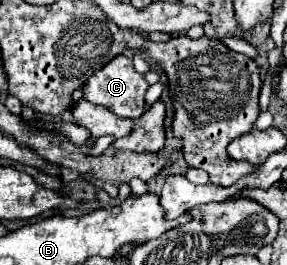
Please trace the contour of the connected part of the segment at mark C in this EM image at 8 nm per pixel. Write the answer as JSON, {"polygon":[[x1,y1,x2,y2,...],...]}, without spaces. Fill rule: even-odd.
{"polygon":[[120,56,120,58,114,58,112,62,108,62,108,66,104,66,104,70,98,70,96,74,92,74,92,78,84,86,84,100,108,108,118,118,136,120,144,114,146,90,148,90,148,82,144,80,144,74,138,74,134,70,134,64,130,58]]}

